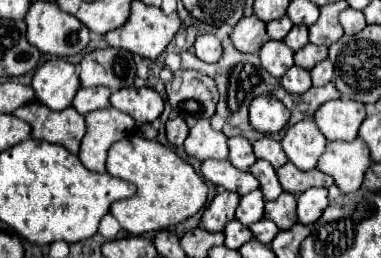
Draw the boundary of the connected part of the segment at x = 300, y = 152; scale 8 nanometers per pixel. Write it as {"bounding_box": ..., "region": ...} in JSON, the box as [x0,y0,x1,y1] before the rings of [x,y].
{"bounding_box":[282,120,326,170],"region":[[[302,120],[290,126],[282,138],[282,148],[288,160],[300,170],[312,170],[318,158],[324,154],[326,138],[318,130],[314,120]]]}

